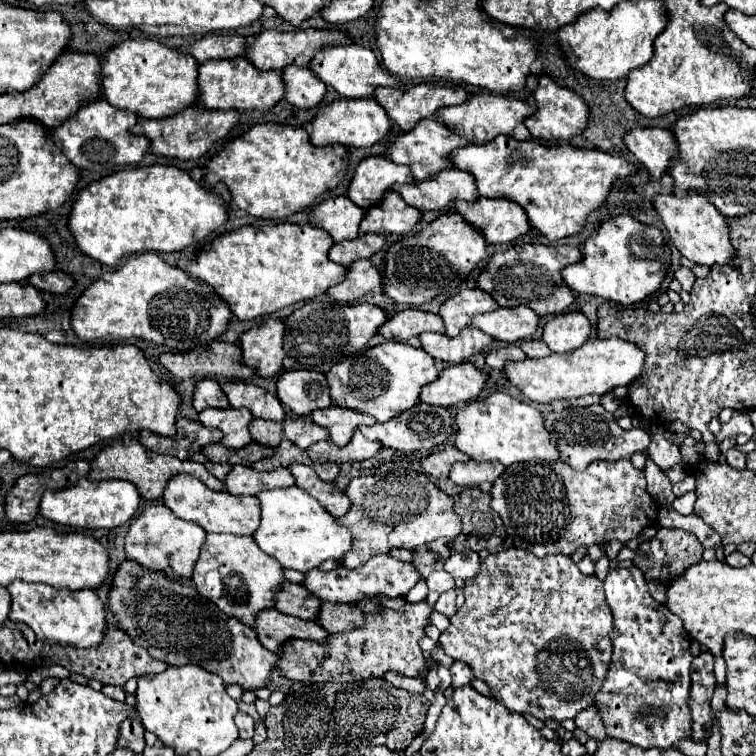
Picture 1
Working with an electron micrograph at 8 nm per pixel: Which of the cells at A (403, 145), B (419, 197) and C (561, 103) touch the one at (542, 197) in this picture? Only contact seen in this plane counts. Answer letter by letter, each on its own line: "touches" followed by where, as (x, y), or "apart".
A: touches (454, 151)
B: touches (473, 177)
C: touches (539, 140)

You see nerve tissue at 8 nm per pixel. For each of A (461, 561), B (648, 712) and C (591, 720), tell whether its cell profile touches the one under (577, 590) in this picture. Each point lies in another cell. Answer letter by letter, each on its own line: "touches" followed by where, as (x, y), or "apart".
A: touches (476, 573)
B: touches (609, 637)
C: touches (583, 710)

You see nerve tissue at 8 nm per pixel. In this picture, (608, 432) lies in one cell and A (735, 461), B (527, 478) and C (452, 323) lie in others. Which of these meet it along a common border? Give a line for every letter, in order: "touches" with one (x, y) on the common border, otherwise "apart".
A: apart
B: touches (591, 463)
C: apart

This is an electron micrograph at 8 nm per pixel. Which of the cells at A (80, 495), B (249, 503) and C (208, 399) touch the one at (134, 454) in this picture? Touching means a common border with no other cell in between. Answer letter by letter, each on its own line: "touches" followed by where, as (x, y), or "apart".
A: touches (119, 479)
B: touches (193, 477)
C: apart

